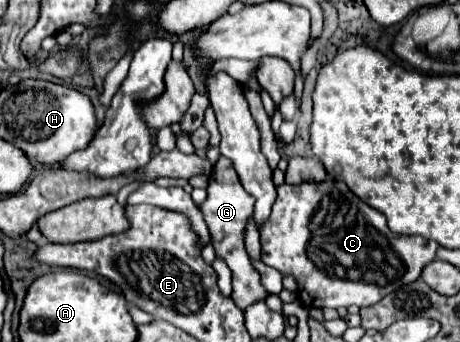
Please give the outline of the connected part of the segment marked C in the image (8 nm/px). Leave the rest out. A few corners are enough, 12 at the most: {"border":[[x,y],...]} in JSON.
{"border":[[343,181],[279,185],[261,261],[307,307],[369,307],[439,243]]}

